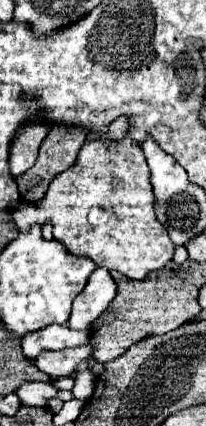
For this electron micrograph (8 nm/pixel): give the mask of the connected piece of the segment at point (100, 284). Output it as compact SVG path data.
M96 268L86 288L72 302L68 326L74 330L90 330L94 320L108 308L116 296L116 282L106 268Z

